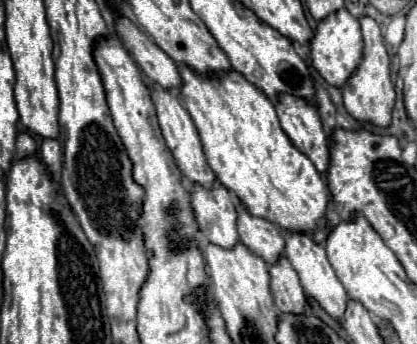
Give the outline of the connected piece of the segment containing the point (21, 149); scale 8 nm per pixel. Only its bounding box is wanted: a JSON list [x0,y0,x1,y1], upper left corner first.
[17,132,37,158]

